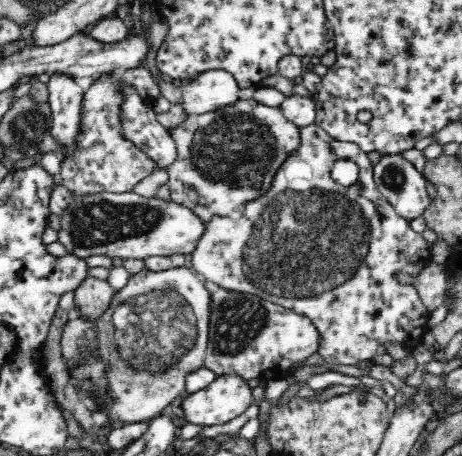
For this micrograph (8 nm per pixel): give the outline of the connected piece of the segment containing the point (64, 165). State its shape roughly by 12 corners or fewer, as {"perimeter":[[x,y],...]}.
{"perimeter":[[144,66],[83,91],[60,183],[77,196],[132,192],[157,164],[124,135],[127,89],[151,107]]}

